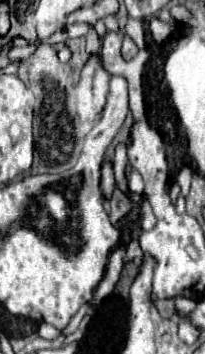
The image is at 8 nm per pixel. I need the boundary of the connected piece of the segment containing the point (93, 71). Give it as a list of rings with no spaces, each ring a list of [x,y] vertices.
[[[90,27],[90,31],[86,33],[86,49],[90,53],[90,61],[84,65],[80,73],[80,83],[74,89],[76,99],[78,99],[78,115],[80,119],[90,119],[90,121],[96,119],[100,111],[104,109],[108,81],[110,81],[110,75],[96,59],[98,47],[100,47],[100,39],[94,27]]]

